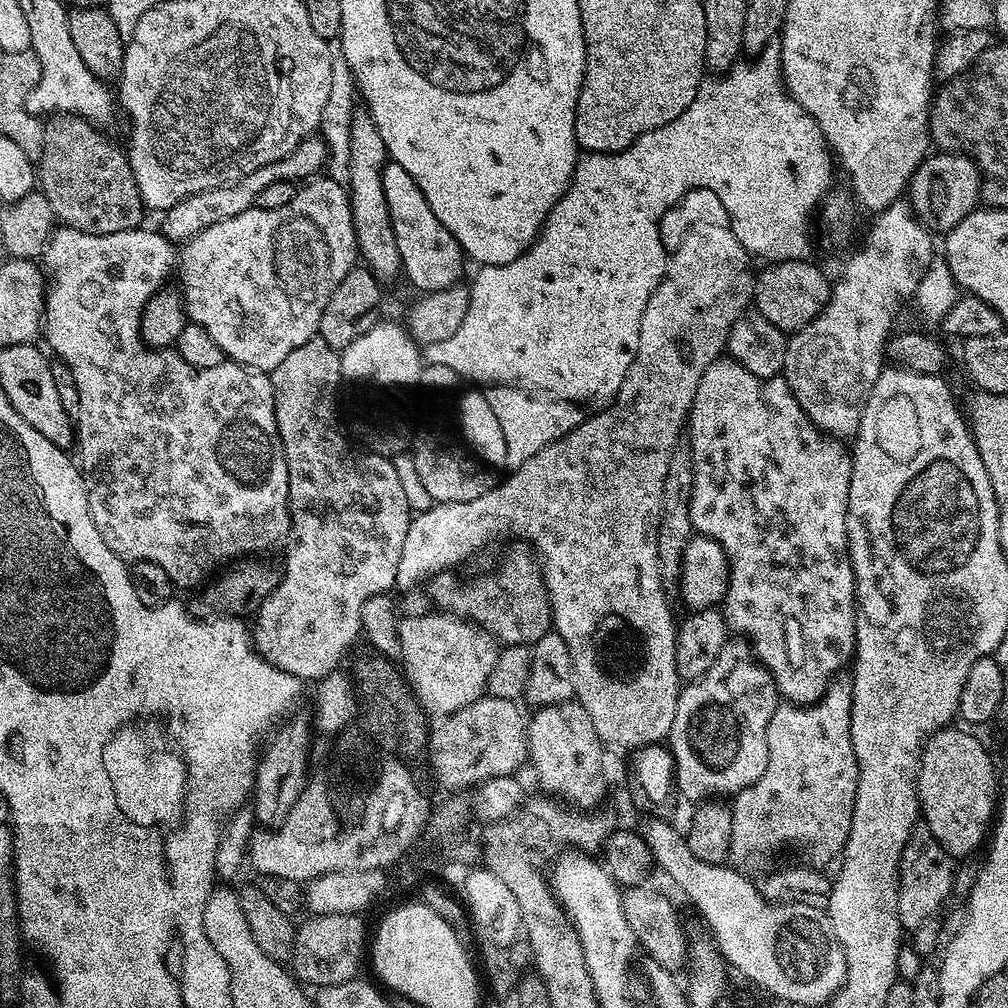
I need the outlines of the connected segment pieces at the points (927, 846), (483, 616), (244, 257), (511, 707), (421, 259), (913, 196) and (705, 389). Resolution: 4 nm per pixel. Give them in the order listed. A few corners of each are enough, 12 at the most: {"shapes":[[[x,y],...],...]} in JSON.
{"shapes":[[[927,824],[900,855],[901,929],[953,895],[954,860]],[[533,553],[493,572],[427,581],[441,613],[501,645],[531,646],[552,628]],[[324,174],[187,241],[57,227],[90,518],[177,589],[287,537],[269,374],[357,267]],[[485,694],[431,729],[444,788],[511,776],[529,759],[516,700]],[[402,166],[382,190],[403,275],[427,294],[461,283],[466,257]],[[959,152],[929,154],[906,199],[933,233],[977,211],[980,171]],[[706,366],[692,527],[789,704],[856,654],[852,453]]]}

